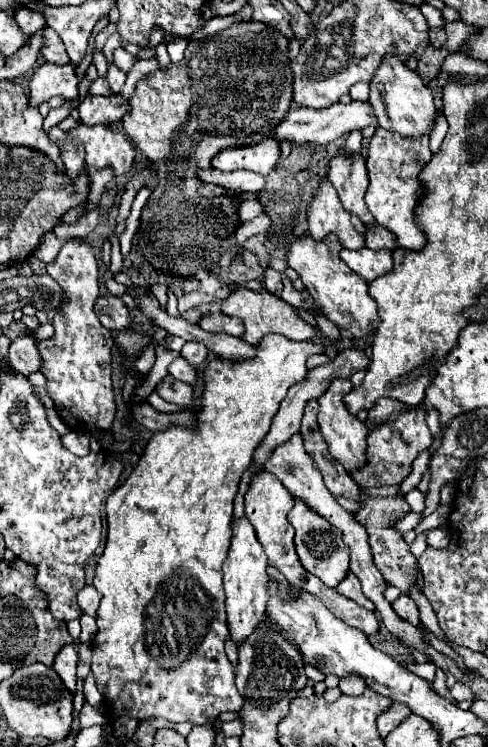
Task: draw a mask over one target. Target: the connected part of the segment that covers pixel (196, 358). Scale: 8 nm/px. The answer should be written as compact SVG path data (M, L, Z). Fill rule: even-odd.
M186 343L184 347L182 347L182 357L192 365L192 367L200 367L204 361L206 361L206 357L208 357L208 349L204 347L204 345L200 345L200 343Z

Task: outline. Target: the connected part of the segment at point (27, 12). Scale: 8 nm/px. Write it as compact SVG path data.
M20 7L14 17L16 17L18 27L20 27L26 35L32 35L32 33L36 33L38 29L42 29L42 27L46 25L44 17L40 17L40 13L36 13L36 11L28 9L28 7Z

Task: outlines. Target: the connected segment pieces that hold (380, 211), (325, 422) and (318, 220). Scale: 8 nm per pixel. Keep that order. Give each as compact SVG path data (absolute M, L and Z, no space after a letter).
M378 127L370 141L368 159L366 159L368 177L370 177L366 205L368 205L368 211L376 217L376 221L396 235L398 245L404 249L420 251L426 245L426 237L414 225L412 213L414 213L416 201L420 197L418 175L430 157L432 157L432 153L428 149L428 137L412 141L410 137L400 137L398 133Z
M340 379L340 381L332 381L332 385L328 387L328 391L318 399L320 405L320 413L318 413L318 425L322 431L322 437L328 445L330 455L340 461L344 465L344 469L348 473L356 471L356 469L364 469L368 465L368 455L366 455L366 437L368 437L368 429L364 427L362 421L358 421L356 415L352 415L346 405L344 405L344 395L352 391L352 383L350 379Z
M330 181L320 183L320 189L308 207L308 225L314 241L324 241L330 233L334 233L346 249L366 247L366 225L356 215L342 209L338 193Z

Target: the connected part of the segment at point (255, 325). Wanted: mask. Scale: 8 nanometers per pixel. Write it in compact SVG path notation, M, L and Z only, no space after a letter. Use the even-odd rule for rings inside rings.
M238 287L228 299L224 299L222 313L230 315L230 317L238 317L244 323L246 331L244 331L242 339L250 345L258 345L262 341L262 337L268 333L278 333L278 335L284 335L294 341L314 341L314 337L318 335L318 329L314 329L310 323L302 321L290 303L286 303L280 297L272 297L268 291L256 293L256 291Z

